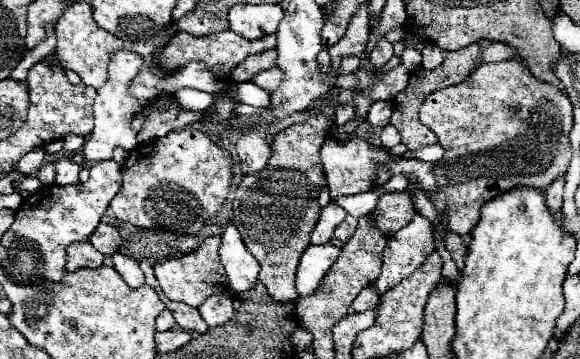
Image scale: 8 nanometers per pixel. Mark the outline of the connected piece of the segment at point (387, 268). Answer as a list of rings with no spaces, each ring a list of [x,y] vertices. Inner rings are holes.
[[[417,213],[407,227],[397,231],[387,241],[383,251],[381,275],[375,281],[379,295],[383,295],[387,289],[397,285],[403,277],[419,269],[427,253],[431,253],[431,249],[427,249],[427,223],[433,225],[427,217]]]

